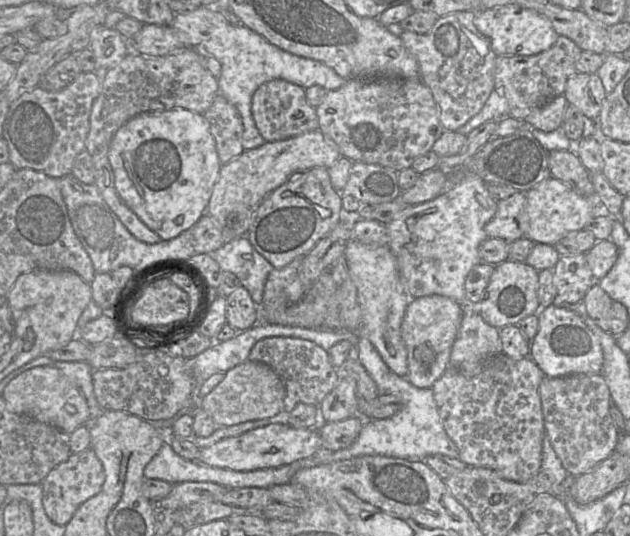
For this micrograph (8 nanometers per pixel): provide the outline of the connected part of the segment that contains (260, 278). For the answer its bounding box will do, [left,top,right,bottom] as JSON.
[211,236,274,305]

